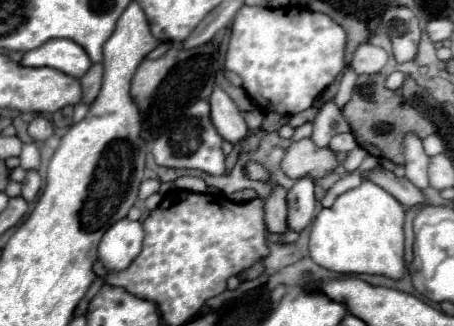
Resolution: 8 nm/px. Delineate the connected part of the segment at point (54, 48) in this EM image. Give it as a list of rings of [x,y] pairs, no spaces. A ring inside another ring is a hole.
[[[51,39],[45,45],[27,51],[21,63],[25,63],[25,67],[53,67],[77,79],[91,67],[85,49],[71,39]]]

